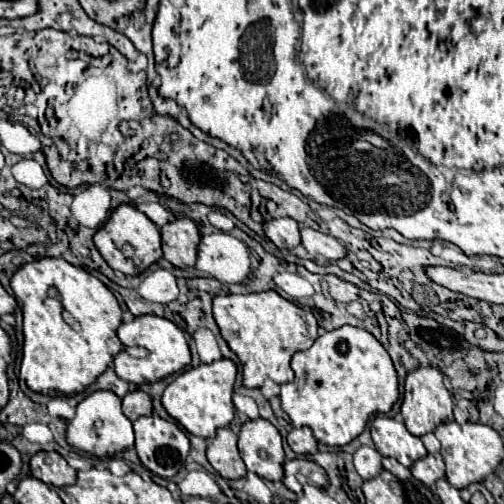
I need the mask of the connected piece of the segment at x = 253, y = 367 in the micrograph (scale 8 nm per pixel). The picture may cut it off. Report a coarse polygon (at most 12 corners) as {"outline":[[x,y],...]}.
{"outline":[[276,291],[218,295],[244,387],[290,383],[318,321]]}

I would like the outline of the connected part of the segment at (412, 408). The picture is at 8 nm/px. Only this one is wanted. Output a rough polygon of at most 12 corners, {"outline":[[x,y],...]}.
{"outline":[[434,367],[410,371],[402,417],[422,437],[452,421],[454,401]]}

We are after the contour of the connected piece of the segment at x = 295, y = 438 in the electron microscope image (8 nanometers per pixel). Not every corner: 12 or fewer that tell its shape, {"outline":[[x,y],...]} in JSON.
{"outline":[[308,427],[292,429],[286,437],[298,455],[314,455],[318,441]]}

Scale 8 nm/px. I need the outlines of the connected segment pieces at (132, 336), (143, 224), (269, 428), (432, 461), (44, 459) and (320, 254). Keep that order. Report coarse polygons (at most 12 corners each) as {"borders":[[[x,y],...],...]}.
{"borders":[[[142,315],[122,323],[128,347],[116,375],[136,385],[154,383],[190,363],[184,331],[164,317]],[[126,203],[94,235],[104,261],[140,275],[162,257],[160,227]],[[260,417],[244,423],[238,449],[248,471],[284,477],[282,437]],[[440,453],[426,455],[412,467],[414,479],[434,485],[444,477]],[[56,451],[30,459],[36,479],[54,487],[72,485],[76,471]],[[302,227],[302,245],[322,265],[348,249],[332,235]]]}

